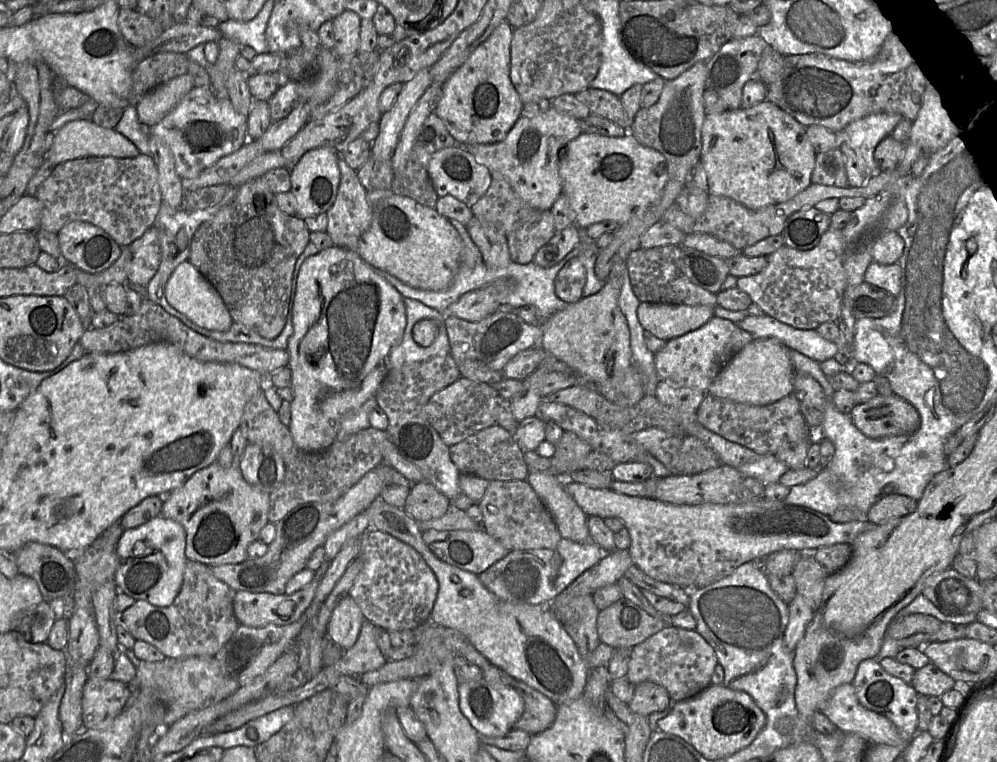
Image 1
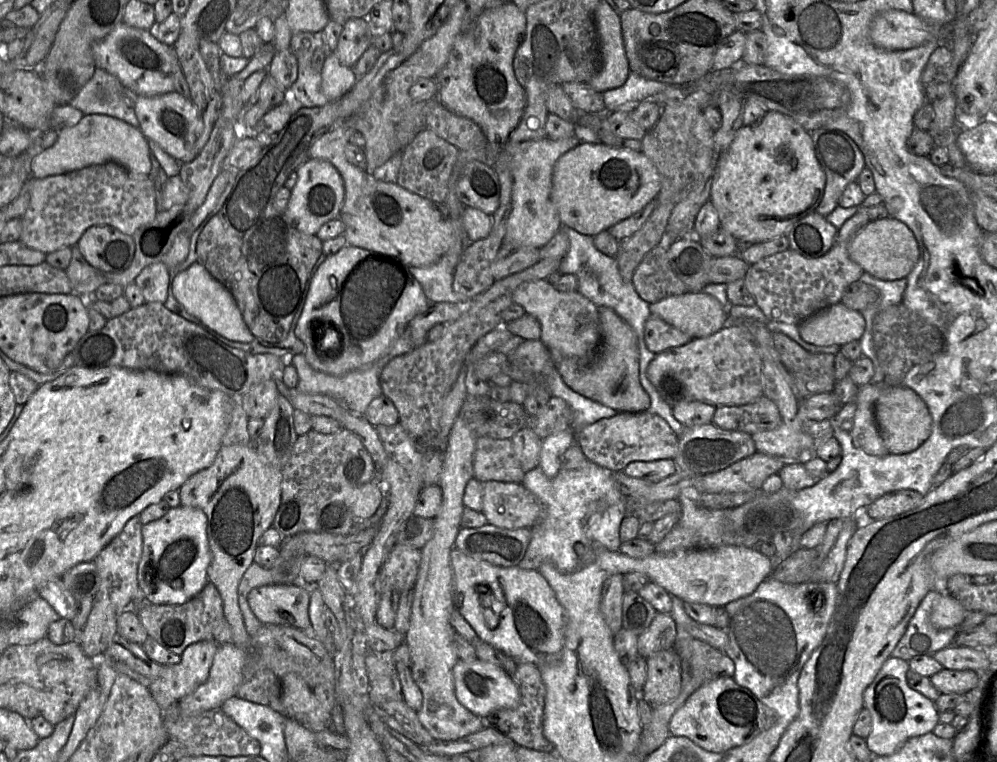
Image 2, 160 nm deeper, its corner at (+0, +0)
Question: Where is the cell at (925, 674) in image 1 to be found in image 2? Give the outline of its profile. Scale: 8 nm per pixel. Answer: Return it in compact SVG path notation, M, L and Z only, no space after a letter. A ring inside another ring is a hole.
M942 669L929 677L933 686L941 694L966 694L976 688L980 681L979 673L973 670Z

